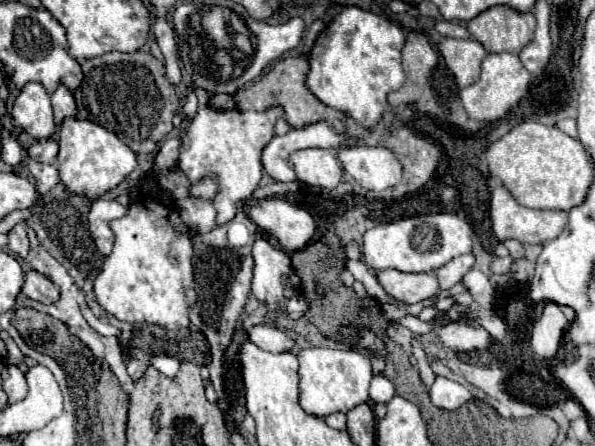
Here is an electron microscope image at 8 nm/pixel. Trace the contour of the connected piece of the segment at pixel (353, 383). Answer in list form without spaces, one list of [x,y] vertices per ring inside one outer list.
[[[308,347],[298,353],[300,363],[300,405],[304,411],[326,417],[334,411],[348,411],[368,401],[368,387],[372,381],[370,359],[352,349]]]

